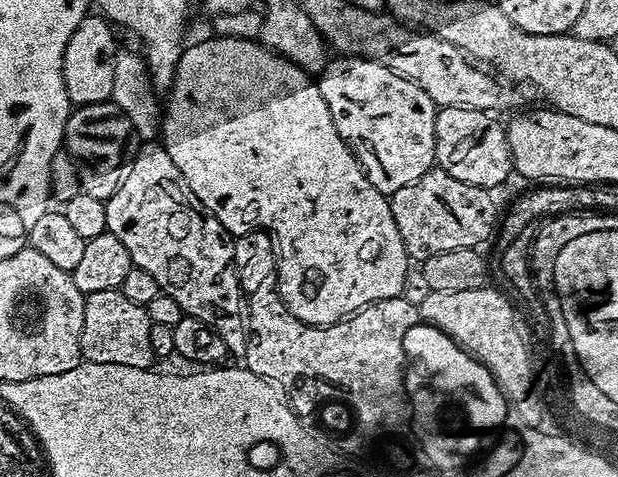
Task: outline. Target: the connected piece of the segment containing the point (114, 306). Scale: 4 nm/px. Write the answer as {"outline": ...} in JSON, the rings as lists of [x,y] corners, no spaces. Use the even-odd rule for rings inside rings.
{"outline":[[[119,289],[97,290],[86,293],[81,322],[81,354],[89,364],[112,364],[151,368],[156,363],[153,346],[149,346],[149,330],[152,322],[146,308],[129,302]]]}

